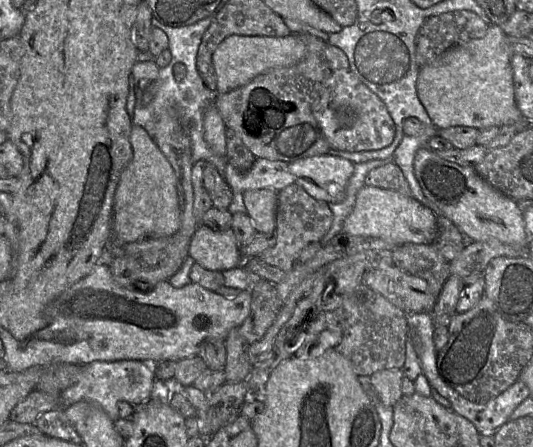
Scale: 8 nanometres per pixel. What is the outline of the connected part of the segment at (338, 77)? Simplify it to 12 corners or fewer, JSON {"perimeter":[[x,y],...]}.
{"perimeter":[[350,68],[311,108],[332,149],[379,150],[396,128]]}

